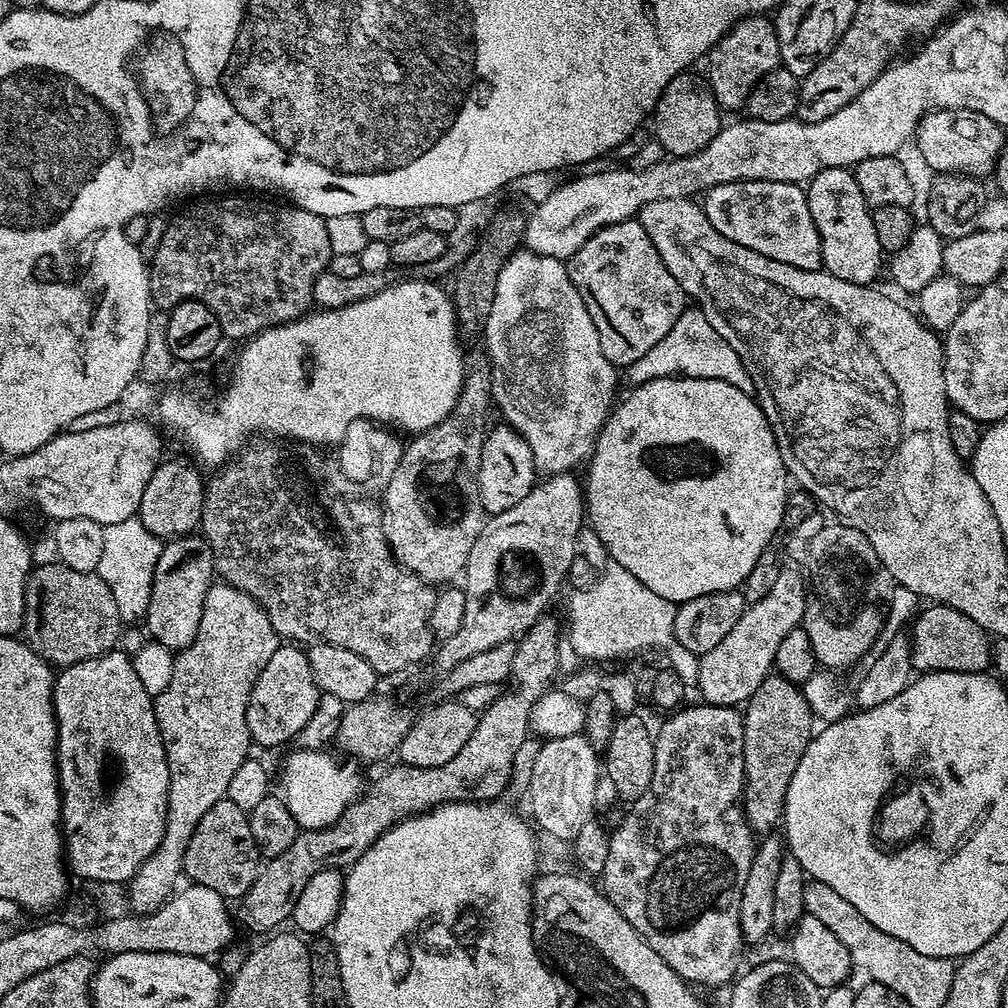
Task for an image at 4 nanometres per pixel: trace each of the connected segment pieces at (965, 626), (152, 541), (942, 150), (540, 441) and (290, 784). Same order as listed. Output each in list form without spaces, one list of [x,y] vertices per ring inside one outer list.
[[[935,602],[929,603],[927,607],[928,609],[924,608],[910,624],[913,669],[920,674],[926,672],[988,672],[992,662],[993,646],[988,632],[982,630],[982,626],[974,622],[974,618],[966,618],[962,610],[954,610],[950,606]]]
[[[136,516],[126,518],[126,522],[104,525],[102,558],[95,573],[102,578],[102,582],[106,582],[106,586],[110,586],[110,594],[114,594],[114,606],[118,606],[121,621],[140,622],[147,617],[152,579],[161,547],[161,537],[150,534],[150,530],[146,530]]]
[[[938,108],[928,113],[916,129],[914,144],[920,147],[920,156],[933,173],[963,172],[965,176],[984,178],[995,169],[996,162],[1006,145],[1005,129],[995,124],[986,114],[965,108]]]
[[[527,250],[513,252],[500,267],[490,314],[484,317],[483,332],[484,348],[490,361],[492,403],[497,409],[500,407],[503,423],[524,437],[541,473],[576,470],[591,457],[600,428],[614,407],[618,368],[602,354],[594,318],[590,318],[590,310],[586,310],[578,290],[574,290],[574,282],[570,282],[567,263]]]
[[[306,749],[294,752],[284,764],[284,777],[280,780],[279,791],[284,805],[290,814],[294,814],[296,825],[307,830],[325,828],[338,822],[340,815],[362,794],[360,772],[356,769],[359,767],[339,755],[331,756],[328,750]]]

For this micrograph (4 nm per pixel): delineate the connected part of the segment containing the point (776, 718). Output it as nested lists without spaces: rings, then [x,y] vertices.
[[[770,674],[763,680],[748,699],[742,715],[744,816],[755,833],[768,834],[783,819],[786,790],[812,740],[816,720],[803,691],[778,674]]]

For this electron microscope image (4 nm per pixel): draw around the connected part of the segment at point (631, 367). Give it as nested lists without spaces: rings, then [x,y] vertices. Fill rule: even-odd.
[[[695,306],[685,307],[684,313],[674,322],[670,334],[653,346],[647,354],[642,354],[638,362],[627,365],[629,385],[645,384],[654,378],[663,376],[689,376],[690,378],[714,378],[722,382],[730,382],[730,386],[738,386],[738,390],[754,393],[754,382],[750,374],[746,374],[746,366],[742,366],[742,358],[730,350],[730,342],[710,326],[706,314]]]

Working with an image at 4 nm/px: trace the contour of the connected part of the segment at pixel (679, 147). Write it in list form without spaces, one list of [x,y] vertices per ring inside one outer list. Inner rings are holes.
[[[691,71],[681,72],[662,90],[655,108],[652,110],[650,125],[654,138],[664,148],[669,157],[698,154],[720,132],[722,109],[714,98],[712,89],[703,79],[692,76]]]

